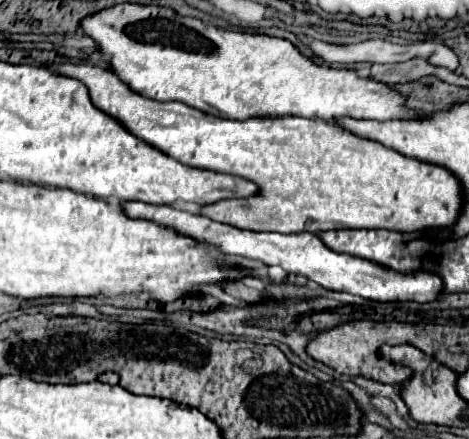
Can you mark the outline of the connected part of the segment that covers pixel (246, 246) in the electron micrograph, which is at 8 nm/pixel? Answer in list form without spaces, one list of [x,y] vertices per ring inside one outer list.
[[[195,216],[195,220],[197,220],[195,230],[189,232],[191,238],[207,242],[207,244],[215,246],[217,250],[221,250],[223,254],[261,260],[267,266],[281,266],[283,270],[305,276],[305,278],[317,282],[319,286],[323,286],[327,290],[347,292],[347,294],[355,294],[355,296],[379,300],[379,302],[411,300],[411,302],[419,302],[419,304],[433,302],[443,292],[443,280],[433,272],[415,270],[415,272],[409,272],[409,274],[401,274],[401,272],[395,272],[387,266],[381,266],[381,264],[375,264],[375,262],[369,262],[369,260],[363,260],[363,258],[355,258],[355,256],[349,256],[349,254],[337,254],[337,252],[329,250],[321,242],[321,238],[315,236],[315,234],[249,232],[249,230],[239,230],[235,226],[229,226],[229,224],[213,222],[205,216]]]

